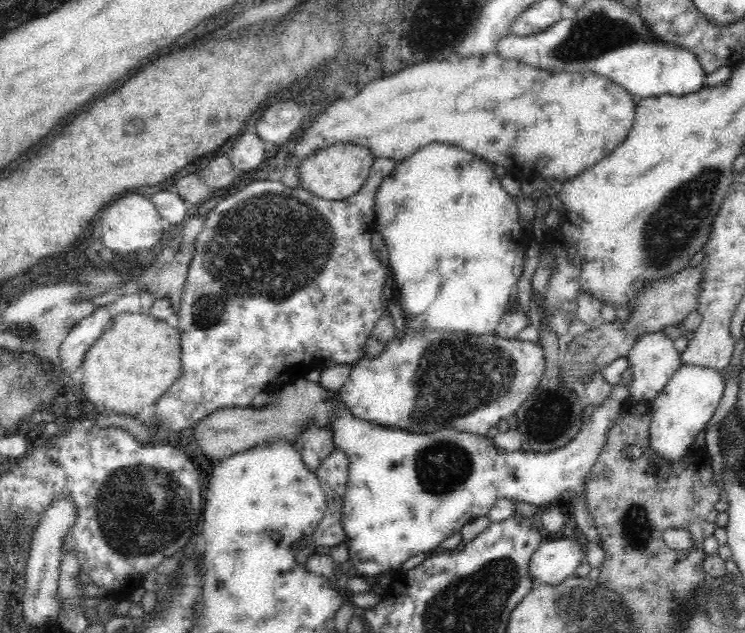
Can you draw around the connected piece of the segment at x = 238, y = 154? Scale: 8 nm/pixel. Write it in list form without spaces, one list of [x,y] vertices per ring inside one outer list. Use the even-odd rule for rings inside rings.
[[[256,132],[242,134],[234,144],[230,144],[232,152],[228,155],[231,158],[233,172],[238,176],[246,170],[258,168],[264,160],[265,145]]]

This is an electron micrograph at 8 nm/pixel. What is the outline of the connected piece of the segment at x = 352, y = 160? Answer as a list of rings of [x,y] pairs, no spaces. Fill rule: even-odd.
[[[337,144],[317,150],[306,162],[299,164],[300,187],[324,200],[346,200],[365,185],[376,159],[370,149],[352,144]]]

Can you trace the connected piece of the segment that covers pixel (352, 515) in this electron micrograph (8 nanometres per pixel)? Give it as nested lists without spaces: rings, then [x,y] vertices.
[[[628,369],[608,398],[594,409],[590,420],[583,424],[578,434],[564,446],[540,453],[522,448],[506,451],[495,445],[493,439],[486,435],[472,434],[465,430],[444,429],[434,432],[410,432],[393,426],[376,424],[352,416],[340,401],[335,406],[339,408],[333,416],[333,443],[335,449],[346,454],[348,474],[346,490],[343,496],[341,525],[344,531],[343,543],[348,546],[349,560],[359,576],[376,577],[399,572],[401,564],[417,554],[426,553],[440,547],[442,542],[453,534],[458,534],[465,524],[478,516],[487,516],[495,502],[508,498],[543,506],[554,502],[564,490],[572,490],[576,496],[576,508],[573,513],[577,530],[586,540],[602,546],[592,515],[586,509],[582,490],[586,486],[586,474],[591,468],[606,442],[606,434],[614,424],[616,414],[621,406],[627,403],[628,388],[631,386],[633,374]]]

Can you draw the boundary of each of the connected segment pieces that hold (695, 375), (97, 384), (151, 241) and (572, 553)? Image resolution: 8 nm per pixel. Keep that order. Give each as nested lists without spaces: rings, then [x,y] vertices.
[[[682,365],[675,373],[662,392],[651,401],[651,423],[648,428],[648,451],[670,465],[675,465],[685,457],[685,452],[691,450],[694,439],[700,432],[706,432],[706,425],[710,422],[716,408],[718,408],[725,384],[721,371],[708,367]]]
[[[120,313],[113,318],[107,332],[85,352],[81,366],[84,373],[80,391],[85,398],[100,407],[100,411],[144,415],[172,386],[181,372],[180,331],[149,314]]]
[[[140,194],[124,196],[122,200],[108,206],[106,212],[102,214],[102,220],[100,220],[102,242],[106,248],[110,248],[112,253],[120,256],[128,256],[133,253],[152,254],[165,239],[162,236],[164,232],[160,228],[160,219],[161,216],[154,204],[148,202],[144,196],[140,196]]]
[[[558,535],[553,537],[550,541],[542,541],[541,545],[536,549],[533,556],[530,557],[530,577],[536,580],[536,584],[548,584],[555,586],[564,579],[569,578],[570,575],[577,573],[576,568],[582,564],[584,557],[586,558],[586,550],[582,548],[586,544],[578,541],[578,537],[570,537]]]

